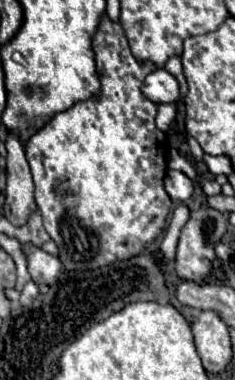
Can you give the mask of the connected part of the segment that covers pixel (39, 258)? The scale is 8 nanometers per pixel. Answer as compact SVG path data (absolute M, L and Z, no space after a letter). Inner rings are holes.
M23 244L23 250L29 256L29 274L37 286L41 284L55 284L61 274L61 262L59 258L43 252L41 248L33 244Z

